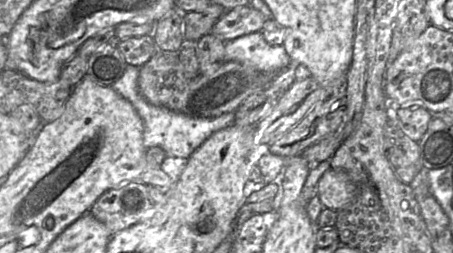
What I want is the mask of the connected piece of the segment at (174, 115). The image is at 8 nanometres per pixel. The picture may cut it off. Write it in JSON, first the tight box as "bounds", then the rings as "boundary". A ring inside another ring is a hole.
{"bounds":[111,65,235,159],"boundary":[[[128,65],[123,76],[111,87],[127,99],[143,121],[143,144],[147,149],[160,147],[168,157],[188,159],[212,134],[235,124],[235,112],[216,118],[193,118],[163,107],[151,105],[141,95],[138,88],[140,68]]]}

